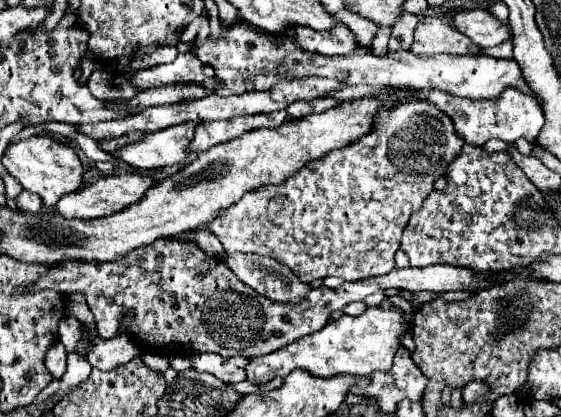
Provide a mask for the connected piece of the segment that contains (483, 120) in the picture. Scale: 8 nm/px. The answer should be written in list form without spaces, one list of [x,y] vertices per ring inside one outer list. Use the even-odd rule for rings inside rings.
[[[403,89],[409,91],[409,95],[413,95],[415,99],[423,99],[423,101],[431,101],[437,107],[441,107],[441,111],[445,111],[453,123],[455,123],[455,131],[459,135],[463,135],[463,139],[469,145],[475,147],[483,147],[489,139],[501,139],[505,143],[515,143],[517,139],[527,139],[527,141],[535,141],[541,127],[545,125],[545,115],[541,105],[537,105],[535,99],[523,95],[521,91],[515,89],[507,89],[501,93],[501,97],[489,101],[489,99],[461,99],[461,97],[453,97],[453,95],[445,95],[443,91],[427,91],[427,89]]]

